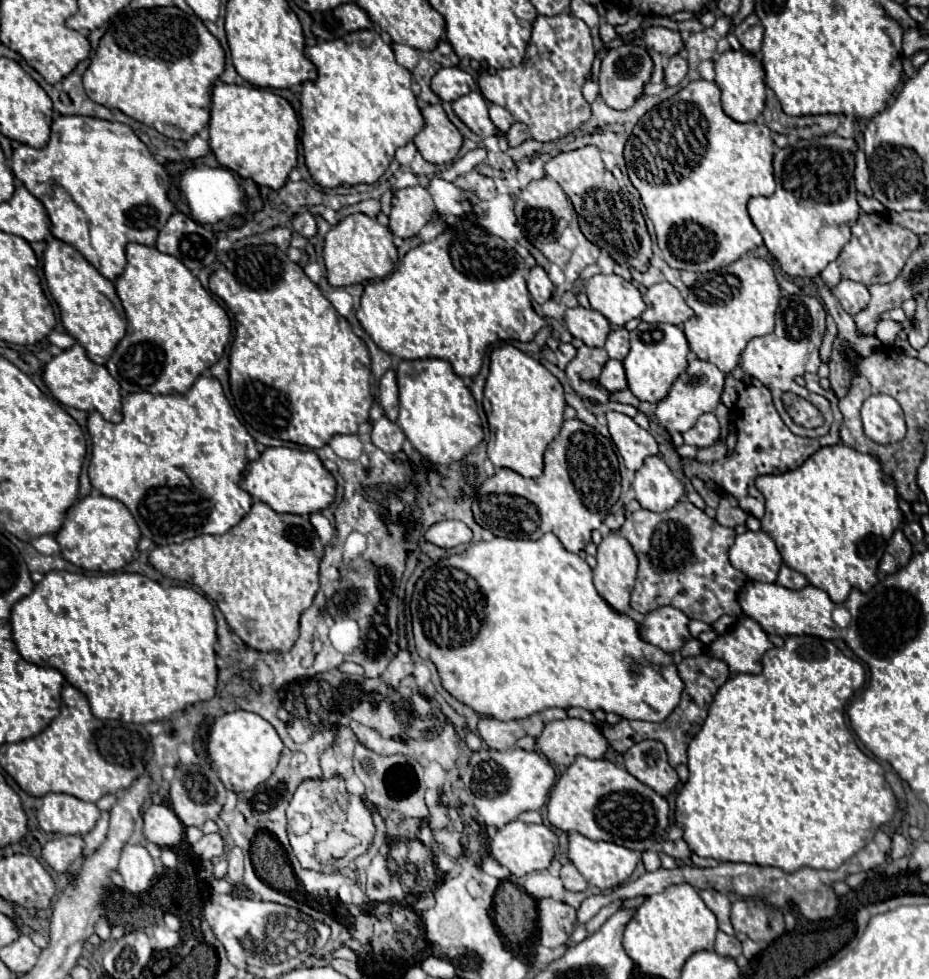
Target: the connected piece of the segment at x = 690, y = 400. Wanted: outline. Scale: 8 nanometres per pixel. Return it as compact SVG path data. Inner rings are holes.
M691 358L689 360L689 368L675 380L675 384L671 386L667 398L663 398L661 402L657 402L657 410L655 416L659 418L661 426L665 426L669 432L687 432L689 428L693 428L693 424L697 422L697 418L705 412L713 412L717 408L717 404L721 402L721 394L723 394L723 374L721 370L705 360L699 358Z

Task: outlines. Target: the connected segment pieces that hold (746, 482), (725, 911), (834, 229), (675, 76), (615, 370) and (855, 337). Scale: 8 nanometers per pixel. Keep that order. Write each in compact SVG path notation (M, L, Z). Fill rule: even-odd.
M753 385L745 386L745 392L739 396L736 402L737 416L732 416L735 426L737 426L737 446L733 456L721 458L717 462L713 462L711 466L699 464L697 460L683 460L683 470L687 474L687 478L691 476L699 476L703 480L713 480L717 482L723 492L735 496L739 500L739 506L755 516L755 518L763 518L765 514L765 498L763 494L755 488L755 478L761 474L783 474L787 470L795 470L803 464L803 438L795 436L779 418L771 394L765 386L755 388ZM789 450L791 452L791 460L783 462L783 452Z
M701 890L699 894L701 894L703 902L707 904L707 908L717 916L719 930L723 930L729 936L737 936L741 940L741 934L737 934L733 930L731 920L729 920L729 914L731 914L731 900L729 900L729 896L723 894L723 892L717 892L717 890Z
M825 134L813 140L797 140L785 148L775 148L775 158L773 158L773 166L775 166L775 182L777 182L777 190L773 196L769 198L751 198L747 208L749 208L749 216L753 220L753 224L757 226L757 230L761 232L767 250L777 258L779 266L783 268L783 272L787 272L789 276L801 276L801 278L811 278L811 280L819 280L821 270L839 256L841 248L849 242L851 238L851 224L857 220L859 216L859 204L857 204L857 188L855 188L855 146L859 146L855 142L855 138L843 138L839 134Z
M679 54L671 56L669 64L665 66L665 82L667 86L677 86L687 76L687 60Z
M609 360L599 376L599 384L609 392L627 390L627 376L625 376L623 364L619 360Z
M819 282L819 294L839 328L839 334L833 342L833 354L829 360L829 370L831 370L829 382L831 382L835 396L845 398L851 388L851 382L855 378L853 360L867 358L875 350L880 350L882 343L875 336L859 334L855 330L853 318L839 306L839 300L835 298L835 294L829 288L825 288L821 282Z

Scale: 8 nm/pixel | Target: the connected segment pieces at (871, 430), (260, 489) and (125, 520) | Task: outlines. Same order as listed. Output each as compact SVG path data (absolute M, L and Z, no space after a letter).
M875 394L863 402L863 429L877 444L893 444L905 438L905 420L901 406L887 394Z
M267 448L259 460L251 462L239 482L253 498L269 504L275 512L309 516L325 510L337 498L337 482L331 472L321 464L319 456L313 450L297 448Z
M91 494L69 508L65 522L55 538L61 546L61 556L71 564L89 572L117 572L133 560L141 534L127 506L115 498Z

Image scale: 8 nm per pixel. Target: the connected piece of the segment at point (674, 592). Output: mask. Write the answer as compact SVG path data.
M683 498L661 514L643 508L629 514L621 526L621 534L631 542L639 558L637 582L631 592L633 610L649 614L659 606L673 606L691 620L709 624L717 622L723 614L733 618L743 614L737 594L745 584L745 574L729 562L729 548L737 536L733 528L719 526L719 522Z

